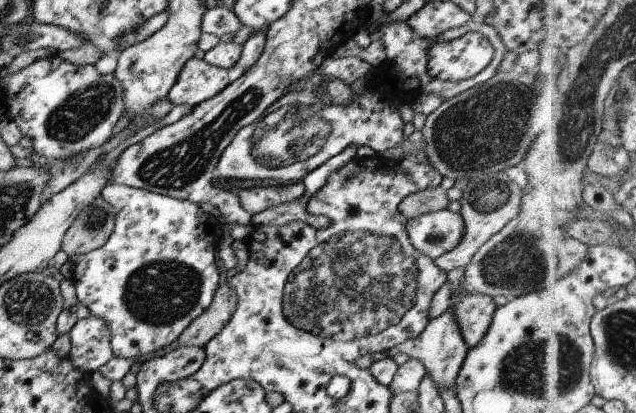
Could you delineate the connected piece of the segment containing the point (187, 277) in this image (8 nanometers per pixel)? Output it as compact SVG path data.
M109 184L102 187L99 194L115 212L114 228L107 241L97 249L91 250L84 254L73 254L69 256L67 261L72 264L71 283L75 287L76 299L81 305L87 307L89 313L103 321L108 332L109 347L112 355L116 358L131 358L136 356L143 356L149 354L155 349L161 349L165 345L169 345L179 337L179 334L195 319L203 310L211 303L212 295L222 278L222 271L220 269L215 249L217 245L218 230L213 223L213 219L203 213L197 204L185 200L176 200L169 196L162 196L161 194L154 194L147 190L135 189L129 186L119 184Z

